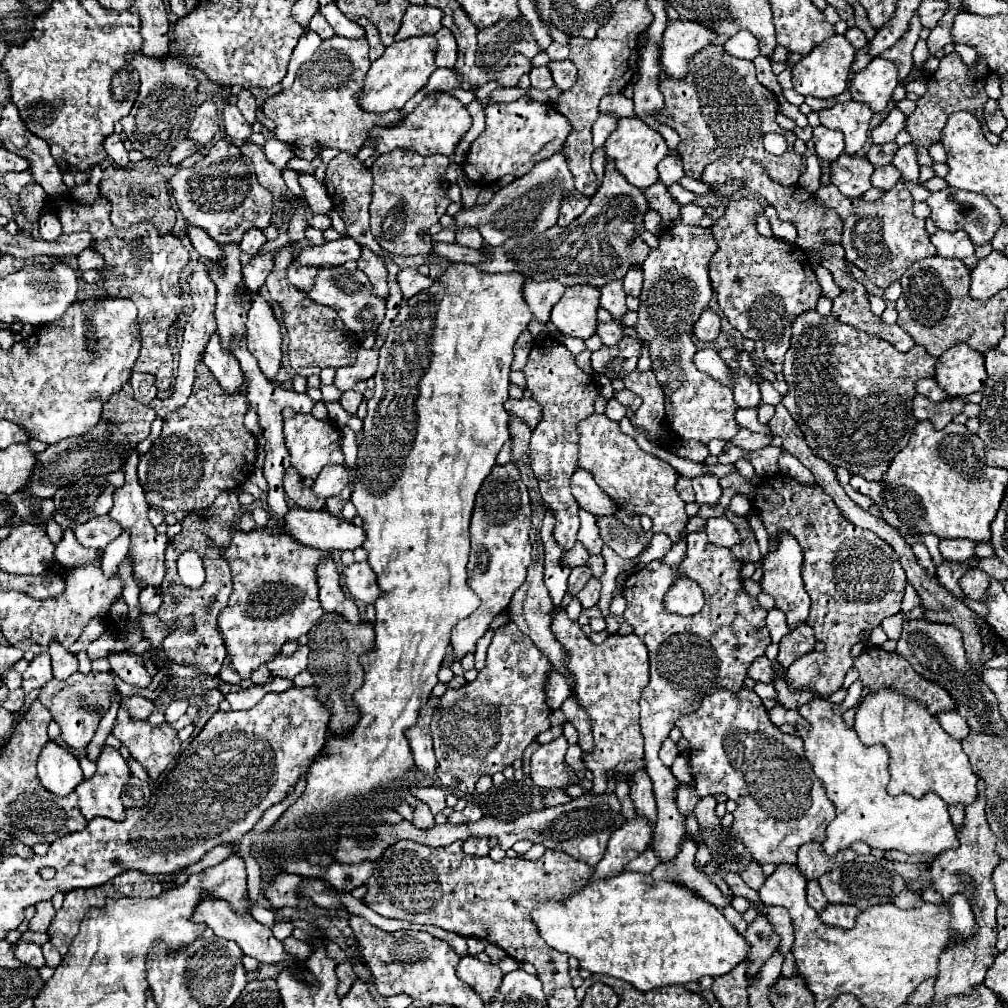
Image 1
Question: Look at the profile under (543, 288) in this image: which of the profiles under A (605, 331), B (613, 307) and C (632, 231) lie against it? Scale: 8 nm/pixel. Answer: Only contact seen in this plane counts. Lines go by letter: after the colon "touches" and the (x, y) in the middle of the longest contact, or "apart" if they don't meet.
A: apart
B: apart
C: touches (547, 279)

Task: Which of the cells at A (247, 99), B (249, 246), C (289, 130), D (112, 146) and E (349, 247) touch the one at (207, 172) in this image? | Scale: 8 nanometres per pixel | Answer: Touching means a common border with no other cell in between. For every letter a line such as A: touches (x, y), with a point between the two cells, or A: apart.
A: apart
B: touches (248, 231)
C: apart
D: apart
E: apart

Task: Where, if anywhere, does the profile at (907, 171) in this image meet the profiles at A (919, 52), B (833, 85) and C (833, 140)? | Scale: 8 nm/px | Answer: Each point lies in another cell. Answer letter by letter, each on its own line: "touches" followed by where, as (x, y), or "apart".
A: apart
B: apart
C: apart

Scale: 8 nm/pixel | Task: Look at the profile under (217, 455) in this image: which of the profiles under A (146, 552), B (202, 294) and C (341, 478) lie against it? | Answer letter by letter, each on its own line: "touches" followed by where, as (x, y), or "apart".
A: touches (140, 484)
B: touches (190, 393)
C: apart

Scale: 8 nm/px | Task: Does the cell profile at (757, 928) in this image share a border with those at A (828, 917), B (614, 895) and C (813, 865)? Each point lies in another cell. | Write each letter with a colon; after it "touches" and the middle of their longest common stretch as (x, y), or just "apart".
A: apart
B: touches (749, 946)
C: apart

